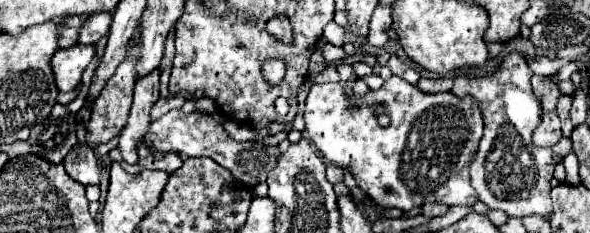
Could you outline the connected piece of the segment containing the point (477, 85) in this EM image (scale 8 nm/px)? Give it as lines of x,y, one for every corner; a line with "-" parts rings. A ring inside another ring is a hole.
510,53
496,73
482,79
458,77
454,79
452,93
456,97
472,95
484,117
484,137
480,149
470,165
472,187
480,195
480,201
490,209
506,211
510,217
552,213
550,179
554,173
552,149
534,147
532,133
540,125
540,101
530,87
532,71
520,53

